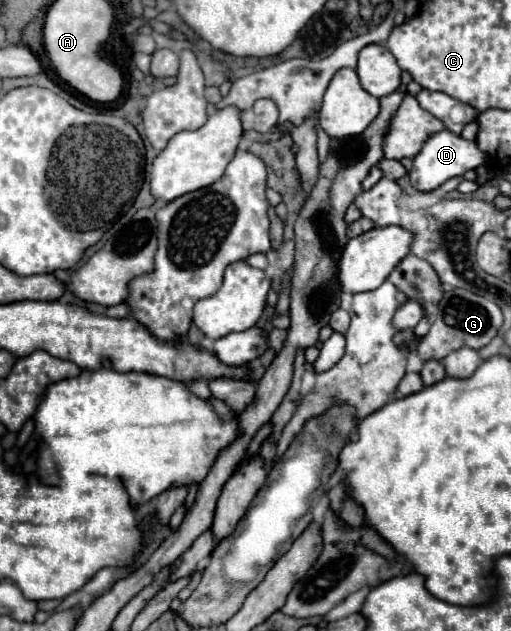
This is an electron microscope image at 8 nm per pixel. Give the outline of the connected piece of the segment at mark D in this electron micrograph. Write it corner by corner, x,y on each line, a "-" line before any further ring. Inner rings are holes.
443,129
443,131
429,135
429,139
423,143
421,151
413,157
413,169
409,171
411,185
417,191
433,191
439,185
443,185
447,179
463,175
469,169
477,169
485,161
487,161
487,155
473,141
467,141
461,135
453,135
451,131

